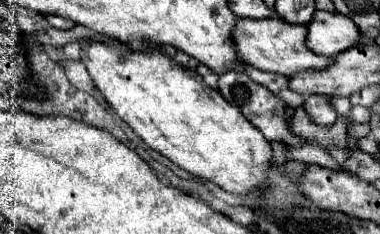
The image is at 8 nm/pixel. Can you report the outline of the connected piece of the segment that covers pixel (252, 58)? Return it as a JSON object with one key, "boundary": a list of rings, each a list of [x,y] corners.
{"boundary":[[[279,17],[269,19],[237,19],[233,29],[233,47],[237,51],[237,59],[253,65],[261,71],[281,73],[281,75],[295,75],[305,69],[325,69],[331,59],[319,57],[305,47],[305,27],[303,25],[289,25]]]}

